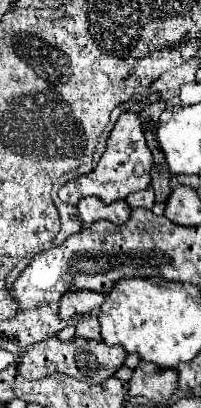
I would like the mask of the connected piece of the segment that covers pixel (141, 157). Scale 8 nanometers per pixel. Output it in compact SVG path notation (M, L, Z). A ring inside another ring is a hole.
M126 112L118 118L114 130L110 132L110 138L106 142L106 152L102 154L98 166L90 174L66 182L60 188L58 196L62 202L68 204L76 204L84 196L98 196L104 204L112 204L116 200L124 200L132 192L146 190L150 186L150 170L152 170L152 152L146 144L142 122L136 114ZM138 164L142 166L142 174L136 172Z

